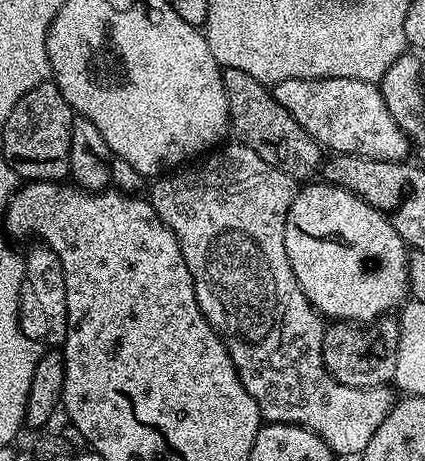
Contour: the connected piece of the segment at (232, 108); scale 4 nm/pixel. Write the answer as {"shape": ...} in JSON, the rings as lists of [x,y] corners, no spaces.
{"shape":[[[239,68],[222,69],[221,79],[227,92],[231,134],[240,145],[251,148],[259,160],[267,160],[271,168],[279,168],[279,172],[295,180],[312,179],[316,175],[313,173],[322,169],[323,148],[302,128],[299,120],[287,112],[287,108],[275,101],[270,87],[255,80],[255,76],[247,76],[247,72],[239,72]]]}

